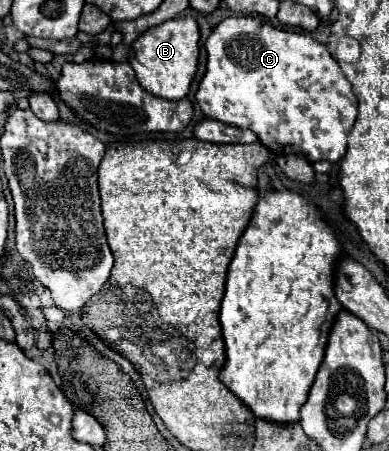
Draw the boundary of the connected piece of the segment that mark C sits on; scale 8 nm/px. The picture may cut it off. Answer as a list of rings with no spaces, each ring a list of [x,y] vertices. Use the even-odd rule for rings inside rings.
[[[232,16],[222,20],[204,46],[206,74],[198,84],[196,102],[208,118],[252,130],[276,156],[304,154],[310,162],[328,160],[332,164],[344,158],[348,150],[348,134],[358,114],[358,102],[352,94],[350,82],[344,78],[338,62],[326,46],[318,44],[308,34],[278,30],[252,16]]]

